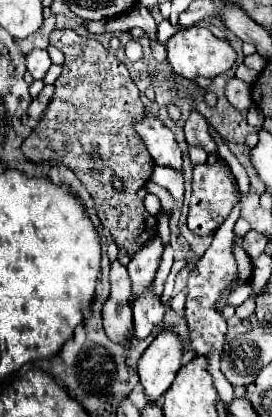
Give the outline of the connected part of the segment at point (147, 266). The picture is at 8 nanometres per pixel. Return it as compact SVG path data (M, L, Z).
M153 238L143 246L141 252L135 254L135 258L129 262L127 270L131 276L131 304L153 284L159 262L163 254L163 244L161 238Z

